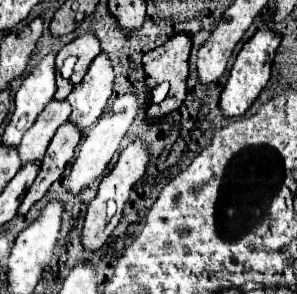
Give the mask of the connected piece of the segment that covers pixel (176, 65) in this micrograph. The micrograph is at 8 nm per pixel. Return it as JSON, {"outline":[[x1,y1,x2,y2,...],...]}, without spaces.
{"outline":[[178,32,174,36,170,36,162,46,150,50,144,54,144,70,148,74,146,82,148,82,148,88,154,88,162,82,170,82,170,92,166,96,166,100,162,100,160,104,154,104,154,106,148,106,148,118,150,120,158,120,158,118,164,118,168,112,176,110,182,106,184,98,186,98,186,80,188,80,188,70,190,70,190,50,192,50,192,38,188,32]]}

